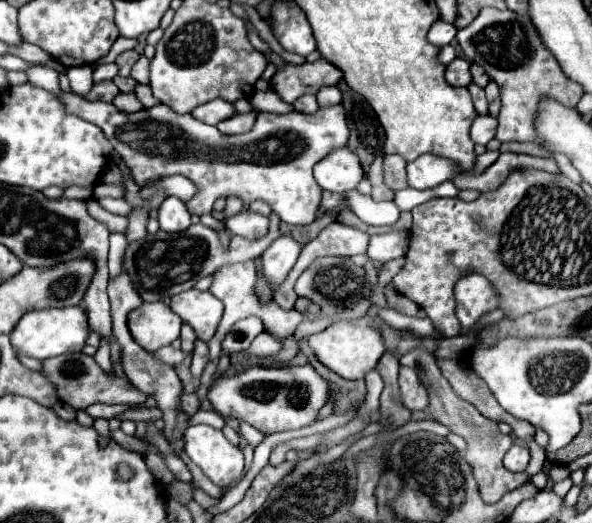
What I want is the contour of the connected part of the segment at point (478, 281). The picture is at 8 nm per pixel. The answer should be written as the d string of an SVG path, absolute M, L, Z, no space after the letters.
M463 276L455 290L457 296L457 318L461 322L461 332L467 334L473 330L475 322L497 308L497 294L493 294L493 286L483 276Z

